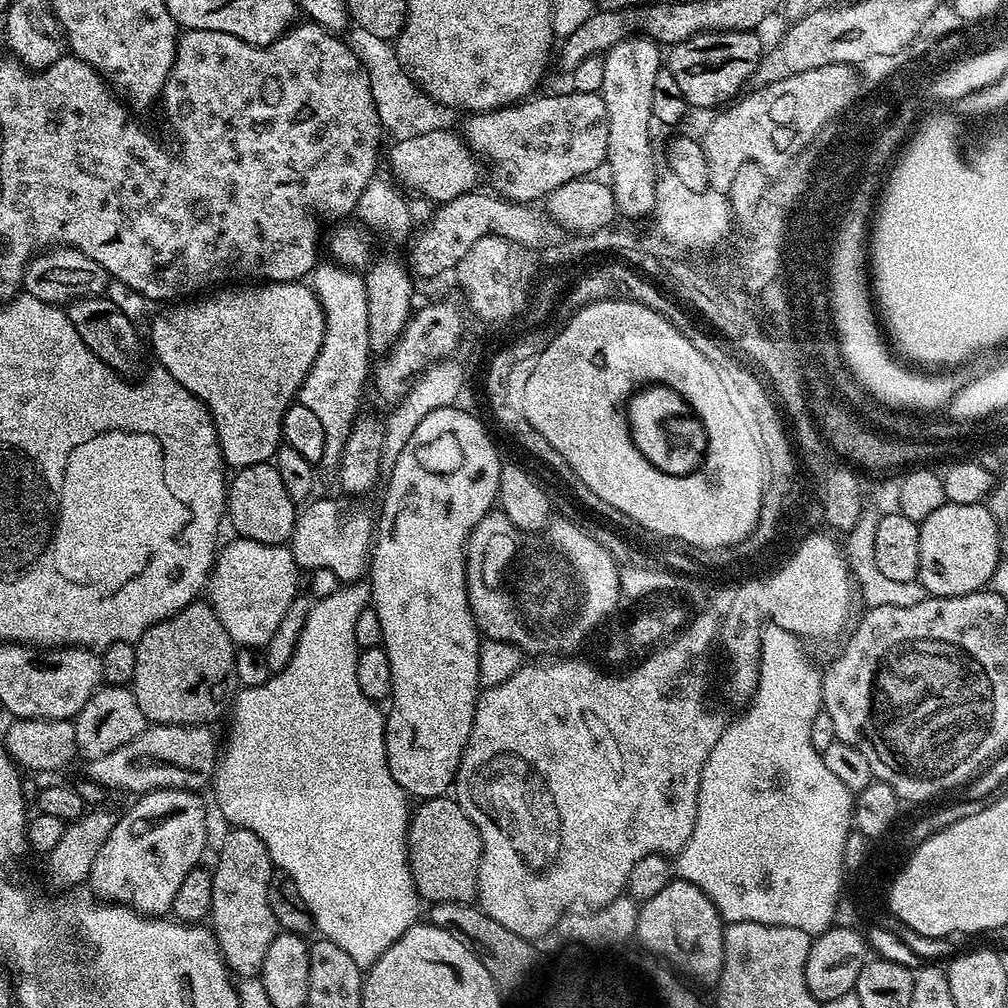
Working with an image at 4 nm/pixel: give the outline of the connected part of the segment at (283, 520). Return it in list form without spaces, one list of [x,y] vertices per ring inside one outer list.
[[[275,463],[246,466],[233,476],[226,488],[226,516],[236,527],[235,535],[263,544],[287,545],[295,528],[298,505],[286,494]]]

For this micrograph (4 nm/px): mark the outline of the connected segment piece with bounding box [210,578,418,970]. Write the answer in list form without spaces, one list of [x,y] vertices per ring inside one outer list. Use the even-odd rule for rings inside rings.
[[[361,578],[355,583],[337,588],[330,598],[320,598],[308,612],[304,625],[300,628],[300,637],[296,640],[296,649],[288,660],[288,665],[280,673],[269,675],[267,682],[253,688],[240,688],[234,697],[234,707],[231,709],[232,733],[228,736],[228,749],[223,749],[219,757],[216,771],[210,781],[211,791],[216,791],[216,804],[220,812],[229,820],[229,825],[245,828],[258,838],[262,838],[262,846],[270,854],[273,865],[298,886],[298,894],[302,894],[302,902],[306,902],[306,910],[310,910],[315,931],[334,946],[346,950],[350,958],[354,958],[361,970],[367,970],[406,930],[417,923],[416,887],[412,884],[412,871],[408,869],[408,822],[410,819],[409,797],[404,789],[394,782],[394,774],[390,774],[390,766],[386,758],[386,742],[384,741],[385,713],[377,701],[366,698],[362,690],[358,690],[358,674],[356,673],[356,658],[358,649],[354,642],[354,622],[364,608],[369,607],[372,599],[372,586],[367,579]]]

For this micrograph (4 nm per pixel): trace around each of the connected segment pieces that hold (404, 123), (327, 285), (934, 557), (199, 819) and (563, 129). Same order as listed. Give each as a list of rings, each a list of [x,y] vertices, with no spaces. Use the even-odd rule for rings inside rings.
[[[357,27],[351,29],[349,34],[346,38],[347,43],[368,72],[371,94],[375,100],[380,123],[393,143],[417,137],[418,134],[455,127],[458,120],[457,109],[440,104],[420,91],[398,62],[396,49],[389,41],[377,38],[374,34]]]
[[[336,262],[323,264],[311,273],[310,284],[324,311],[324,337],[318,358],[314,358],[300,387],[298,403],[315,413],[322,422],[325,449],[318,464],[321,469],[324,467],[335,473],[340,467],[346,438],[350,438],[350,430],[361,411],[364,383],[370,380],[368,359],[373,359],[374,353],[370,346],[370,314],[364,276]]]
[[[945,502],[920,524],[918,580],[932,596],[965,596],[981,591],[1001,561],[1000,535],[991,507],[983,508],[975,502]]]
[[[154,790],[143,793],[128,813],[121,815],[110,836],[98,850],[86,879],[92,887],[93,897],[109,904],[122,904],[141,916],[160,918],[171,913],[174,894],[190,870],[201,863],[204,847],[208,844],[208,820],[204,817],[204,804],[195,792],[182,790]]]
[[[567,91],[561,96],[537,95],[515,106],[463,117],[459,135],[486,165],[496,187],[493,189],[504,199],[518,204],[543,201],[558,186],[591,177],[592,171],[607,161],[604,97],[594,92]]]

